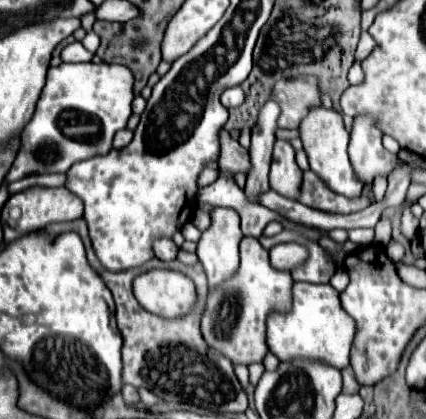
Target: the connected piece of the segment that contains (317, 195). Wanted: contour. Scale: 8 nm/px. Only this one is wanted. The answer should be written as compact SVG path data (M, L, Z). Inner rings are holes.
M312 170L304 172L304 182L300 190L300 202L308 208L322 210L322 212L334 212L334 214L352 214L370 204L368 196L360 196L356 200L348 200L336 192L332 192L320 176L314 176Z

